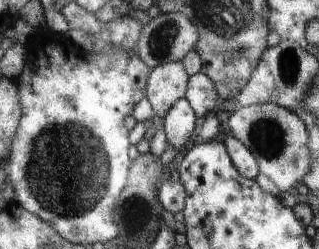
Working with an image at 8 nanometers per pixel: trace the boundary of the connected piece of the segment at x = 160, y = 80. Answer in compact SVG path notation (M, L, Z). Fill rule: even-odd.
M183 61L170 62L150 70L147 98L158 117L164 117L186 93L187 69Z

